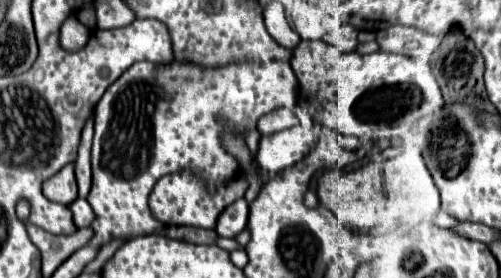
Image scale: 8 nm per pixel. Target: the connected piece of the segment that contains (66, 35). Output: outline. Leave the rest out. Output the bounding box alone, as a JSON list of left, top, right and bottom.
[60,17,90,52]

